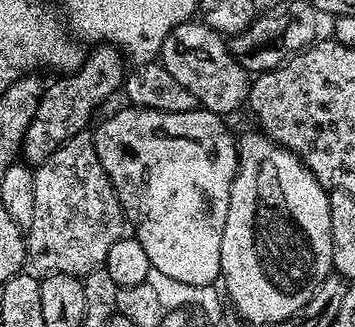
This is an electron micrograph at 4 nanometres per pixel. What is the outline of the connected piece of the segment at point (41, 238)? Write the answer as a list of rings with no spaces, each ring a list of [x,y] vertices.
[[[83,132],[69,138],[60,148],[56,148],[56,152],[52,152],[52,156],[48,156],[48,160],[42,163],[41,166],[34,170],[34,179],[36,180],[36,212],[32,216],[32,224],[25,231],[24,237],[26,239],[26,257],[29,265],[35,271],[42,270],[43,275],[48,274],[71,274],[77,278],[82,278],[85,275],[91,274],[93,270],[105,267],[106,257],[112,244],[116,244],[116,240],[124,237],[128,230],[128,223],[126,215],[122,213],[122,205],[116,196],[114,186],[110,182],[108,172],[104,170],[104,164],[100,164],[100,156],[94,147],[93,137],[89,133]]]

